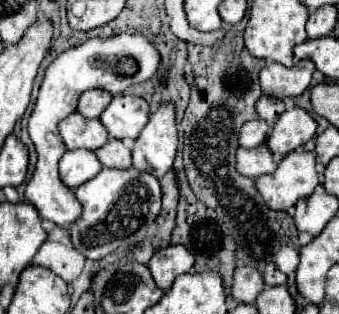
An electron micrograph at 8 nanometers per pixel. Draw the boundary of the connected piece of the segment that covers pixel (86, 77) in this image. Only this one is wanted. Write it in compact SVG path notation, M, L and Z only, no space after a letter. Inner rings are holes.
M121 33L107 39L101 37L87 39L85 43L63 51L59 57L51 61L51 65L45 69L39 95L33 113L29 117L29 137L37 151L37 165L33 177L25 187L25 199L39 211L43 219L49 219L65 227L73 223L81 213L81 205L73 197L73 191L61 183L57 173L57 165L61 155L65 153L65 145L63 139L59 137L57 123L77 109L77 99L85 89L105 89L111 95L121 95L127 87L149 81L157 73L157 69L159 69L159 51L141 33ZM123 57L135 59L137 73L133 75L119 73L119 63L123 61Z

